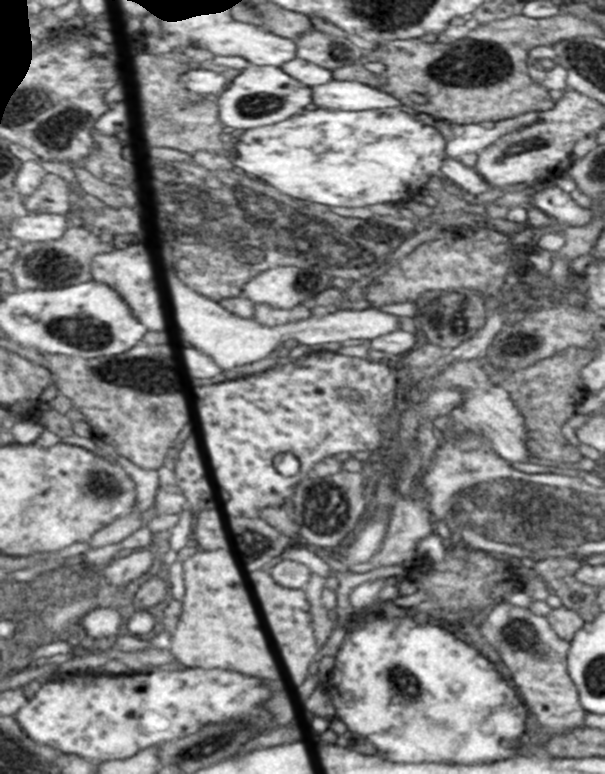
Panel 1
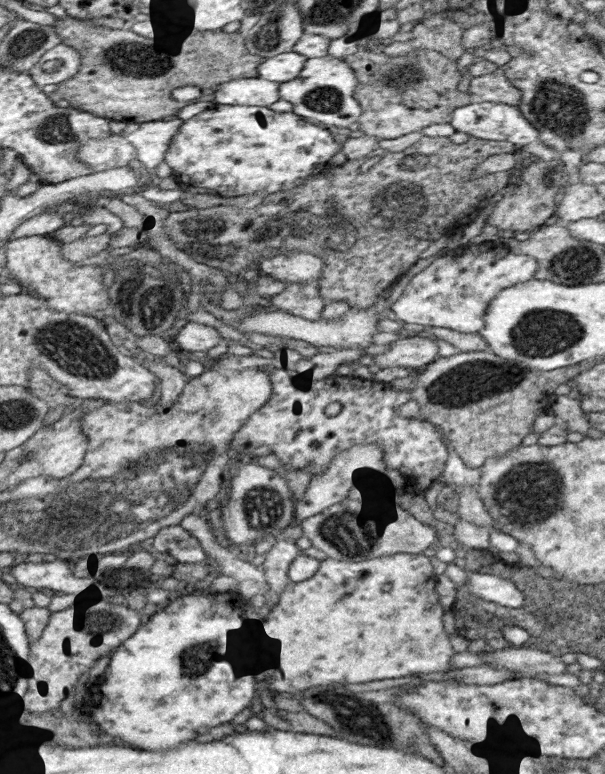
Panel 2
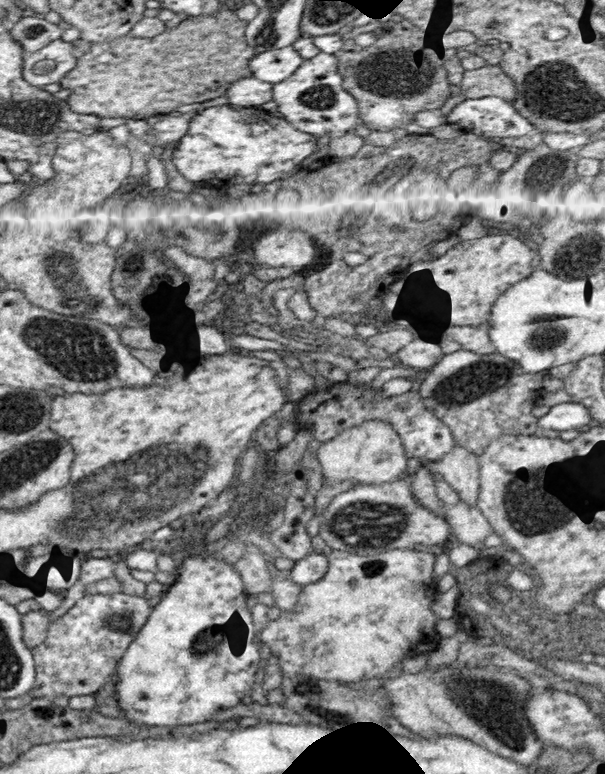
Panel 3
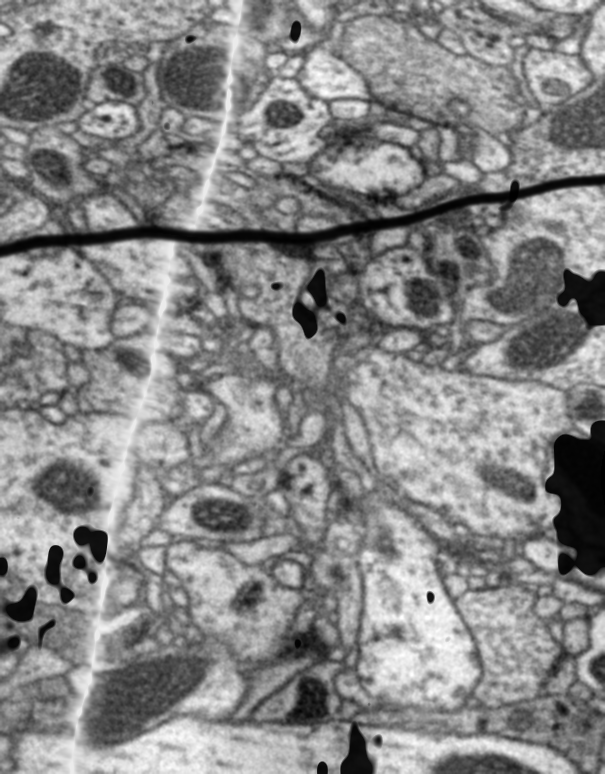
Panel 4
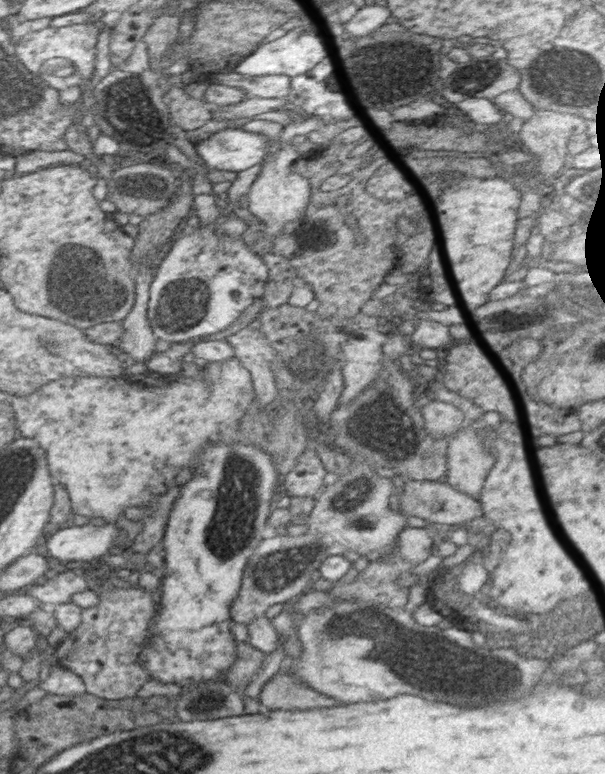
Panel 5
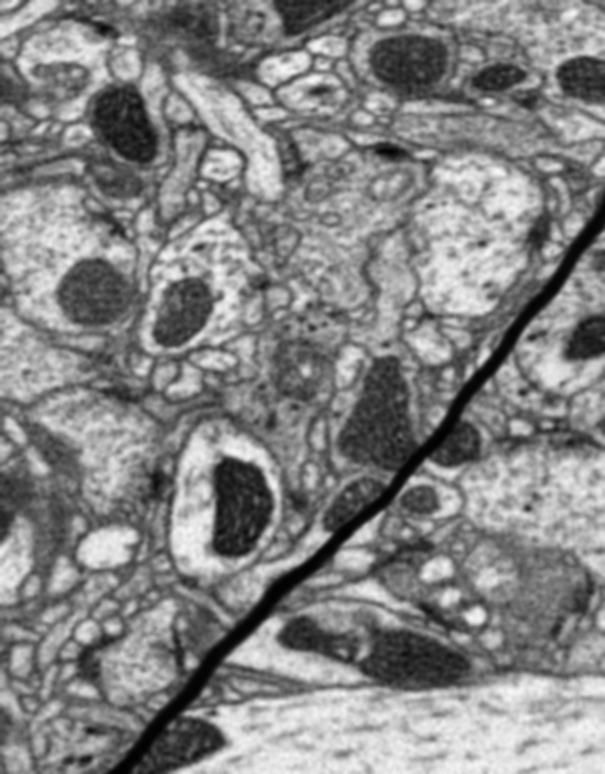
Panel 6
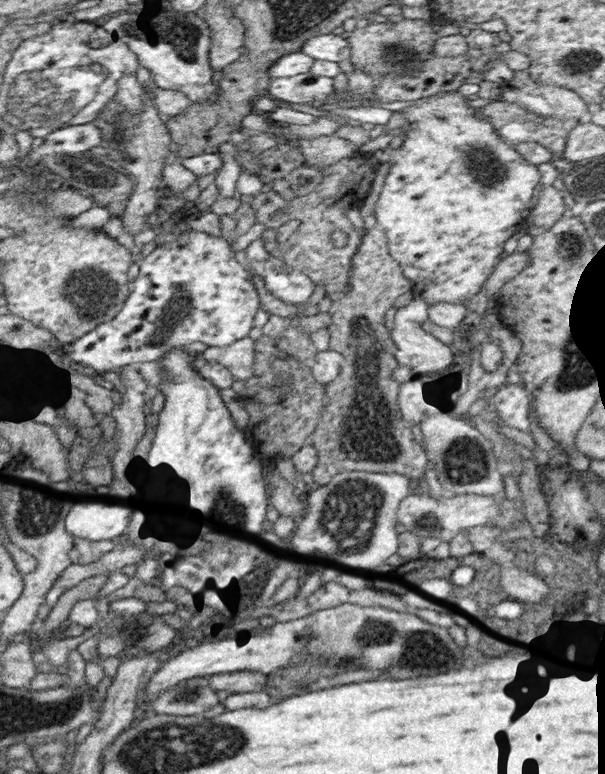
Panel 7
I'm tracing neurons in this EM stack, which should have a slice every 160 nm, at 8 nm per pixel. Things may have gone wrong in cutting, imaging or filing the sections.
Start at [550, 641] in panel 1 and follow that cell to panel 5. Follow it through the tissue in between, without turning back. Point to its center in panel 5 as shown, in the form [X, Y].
[105, 650]

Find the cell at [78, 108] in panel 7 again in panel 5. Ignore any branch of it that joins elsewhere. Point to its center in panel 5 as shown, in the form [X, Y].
[65, 57]

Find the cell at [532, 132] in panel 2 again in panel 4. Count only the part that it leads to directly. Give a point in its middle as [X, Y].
[111, 121]

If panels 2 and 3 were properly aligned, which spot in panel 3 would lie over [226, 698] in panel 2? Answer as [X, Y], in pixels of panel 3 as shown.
[231, 698]

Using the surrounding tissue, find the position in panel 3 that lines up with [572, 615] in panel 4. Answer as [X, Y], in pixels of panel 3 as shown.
[35, 615]

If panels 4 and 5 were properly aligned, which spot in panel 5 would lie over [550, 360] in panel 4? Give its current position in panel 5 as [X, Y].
[54, 362]

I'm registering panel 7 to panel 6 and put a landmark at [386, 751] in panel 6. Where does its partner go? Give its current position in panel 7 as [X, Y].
[400, 751]

